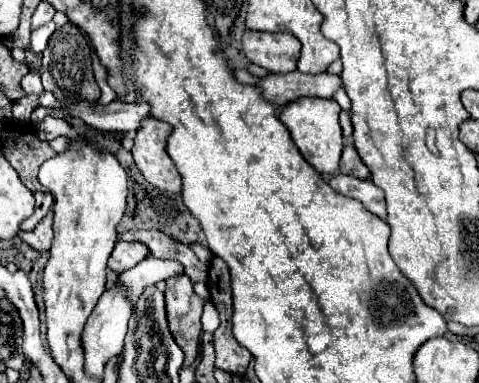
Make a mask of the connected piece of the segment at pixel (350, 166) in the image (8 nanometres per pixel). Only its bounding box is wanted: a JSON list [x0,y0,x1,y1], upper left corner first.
[340,144,370,178]

